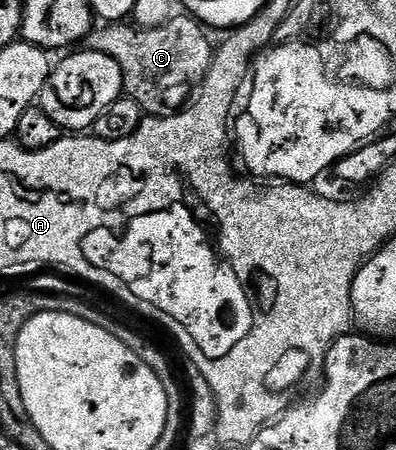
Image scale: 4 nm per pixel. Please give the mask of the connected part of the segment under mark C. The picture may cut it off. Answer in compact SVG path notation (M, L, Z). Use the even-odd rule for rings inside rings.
M174 16L162 26L152 28L138 28L133 24L101 24L94 28L84 40L84 49L103 52L121 65L125 81L124 93L146 115L166 118L179 110L184 110L186 106L190 105L202 80L209 74L215 53L214 43L209 43L209 38L205 35L207 33L206 27L202 23L192 16L184 17Z

